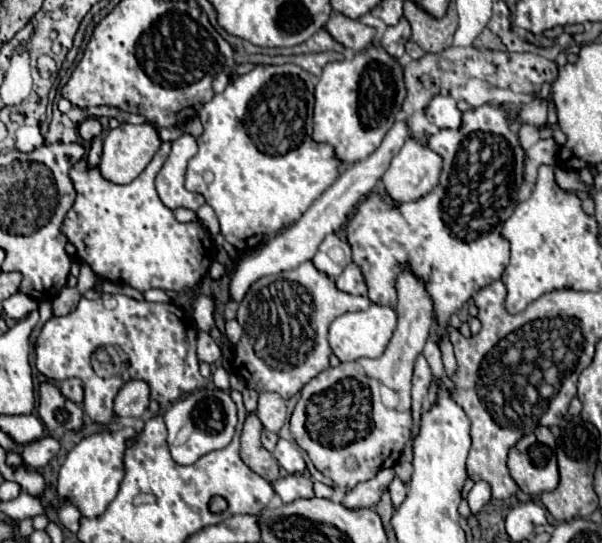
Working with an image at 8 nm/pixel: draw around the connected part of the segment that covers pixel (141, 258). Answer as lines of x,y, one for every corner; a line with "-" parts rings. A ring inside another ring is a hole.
161,143
145,171
129,185
105,181
99,169
87,169
85,159
75,163
69,171
77,199
61,231
77,247
77,259
91,265
97,277
117,285
131,285
137,291
163,289
185,293
197,289
207,275
215,257
209,231
199,221
179,223
173,211
161,203
155,189
155,177
167,161
169,151
171,143

